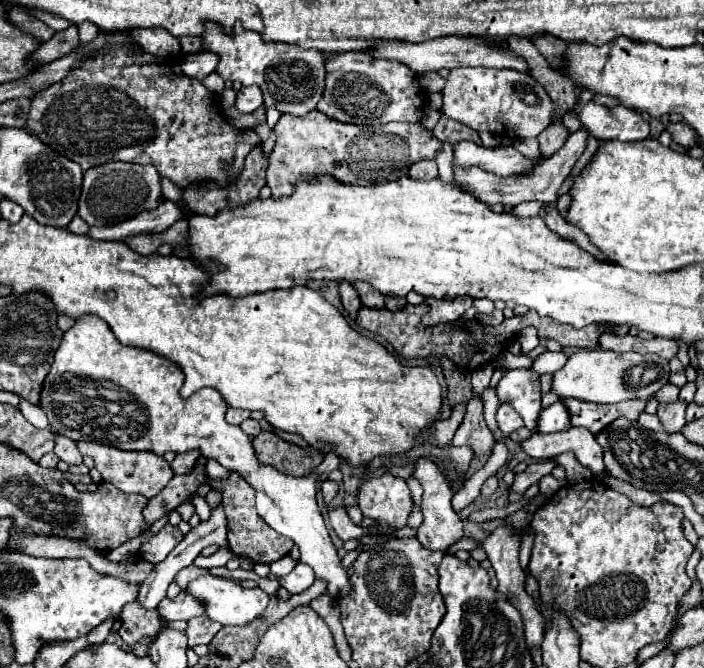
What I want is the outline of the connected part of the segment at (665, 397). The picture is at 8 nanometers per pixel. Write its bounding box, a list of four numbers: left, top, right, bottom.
[652,384,680,404]

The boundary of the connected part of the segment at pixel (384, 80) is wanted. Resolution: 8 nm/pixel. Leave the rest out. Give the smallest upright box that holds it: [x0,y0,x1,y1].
[318,54,424,126]

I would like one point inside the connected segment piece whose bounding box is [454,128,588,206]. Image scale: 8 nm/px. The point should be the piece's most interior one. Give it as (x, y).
(542, 185)

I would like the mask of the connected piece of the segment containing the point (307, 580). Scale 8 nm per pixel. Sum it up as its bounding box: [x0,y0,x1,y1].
[280,562,316,594]

